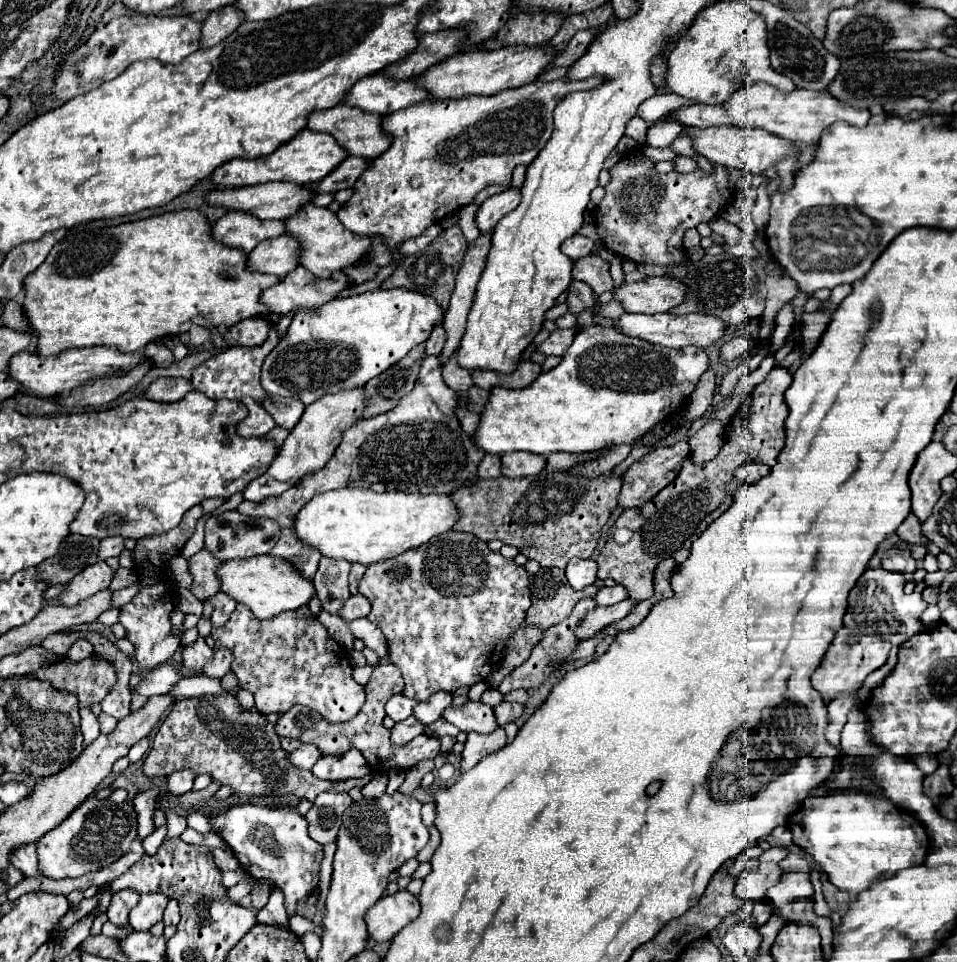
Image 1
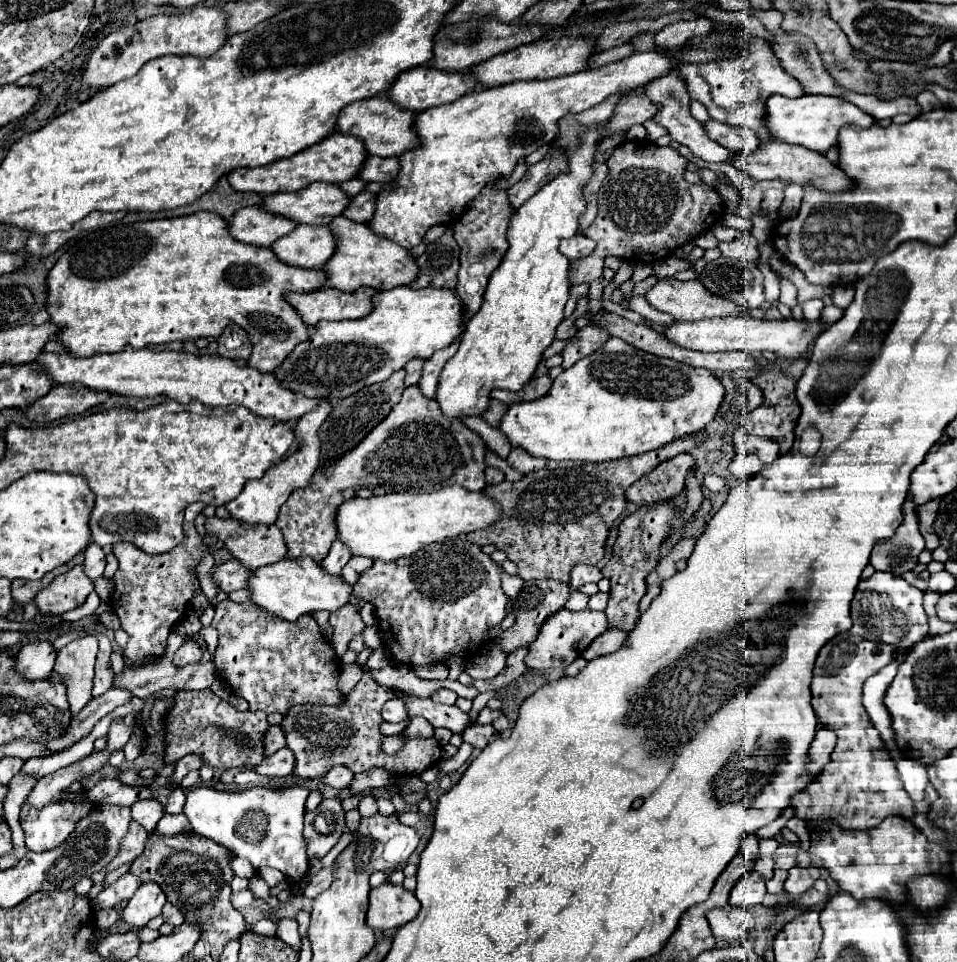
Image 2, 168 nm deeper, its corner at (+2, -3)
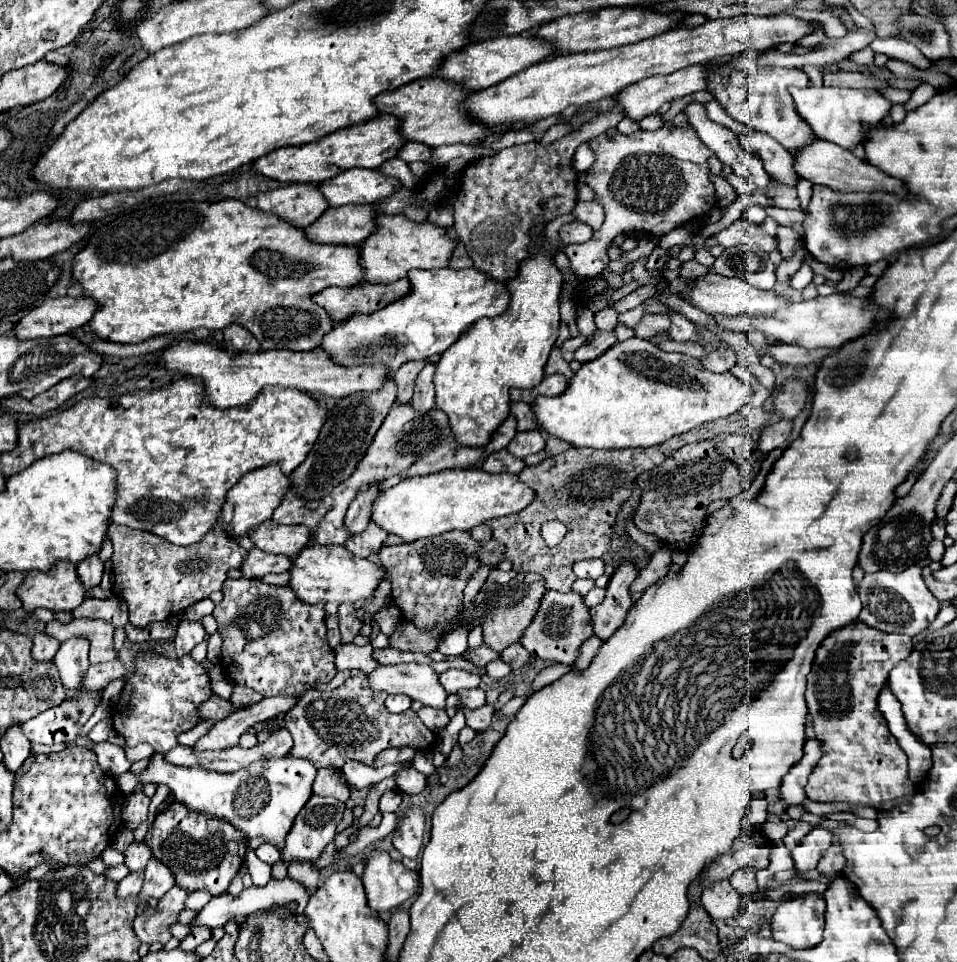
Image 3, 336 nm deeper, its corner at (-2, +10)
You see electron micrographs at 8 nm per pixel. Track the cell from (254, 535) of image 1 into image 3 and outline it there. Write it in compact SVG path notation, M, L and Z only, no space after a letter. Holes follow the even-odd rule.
M267 520L251 532L251 540L263 552L285 554L293 558L309 544L311 532L305 526L281 526Z

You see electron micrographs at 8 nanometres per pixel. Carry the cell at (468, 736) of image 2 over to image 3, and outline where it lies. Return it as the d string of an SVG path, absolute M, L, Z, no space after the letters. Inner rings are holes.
M485 704L481 708L475 708L475 710L469 710L469 708L463 708L463 714L465 714L465 720L467 720L467 726L477 730L477 732L483 732L491 726L491 718L493 718L493 706Z

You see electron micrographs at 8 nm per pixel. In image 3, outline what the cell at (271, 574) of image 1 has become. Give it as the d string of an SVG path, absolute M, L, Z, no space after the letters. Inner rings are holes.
M307 546L293 562L291 568L291 582L289 586L297 592L299 600L305 600L307 604L317 602L359 602L365 598L373 598L375 588L381 580L387 580L387 570L383 566L377 566L369 560L361 560L353 556L345 546Z

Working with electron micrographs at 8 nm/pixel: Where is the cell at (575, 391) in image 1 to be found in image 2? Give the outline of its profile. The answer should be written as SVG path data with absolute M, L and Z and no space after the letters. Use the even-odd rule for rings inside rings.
M609 337L591 355L579 359L573 367L565 369L553 381L547 395L535 401L509 405L507 413L499 423L499 429L505 433L513 447L521 447L533 457L603 463L659 449L679 437L703 429L707 423L713 421L723 401L723 395L725 389L721 381L709 369L657 357L625 343L619 337Z

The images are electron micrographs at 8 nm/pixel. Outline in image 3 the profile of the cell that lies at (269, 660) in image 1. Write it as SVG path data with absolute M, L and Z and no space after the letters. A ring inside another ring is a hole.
M227 578L223 582L223 600L215 606L213 616L219 624L219 634L223 638L221 646L221 666L235 684L245 684L263 696L301 696L307 692L307 684L329 682L335 670L335 652L325 638L325 604L305 604L301 602L289 586L271 586L263 580Z

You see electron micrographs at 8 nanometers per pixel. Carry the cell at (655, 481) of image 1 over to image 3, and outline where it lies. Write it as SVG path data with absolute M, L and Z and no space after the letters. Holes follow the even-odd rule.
M711 440L685 444L673 456L665 458L663 464L641 474L637 478L637 484L643 490L635 514L637 528L641 532L659 538L663 546L667 546L669 550L679 550L679 552L691 552L691 548L697 544L705 528L707 506L713 500L735 498L743 492L743 478L737 464L721 456ZM679 486L681 486L681 494L679 494Z

